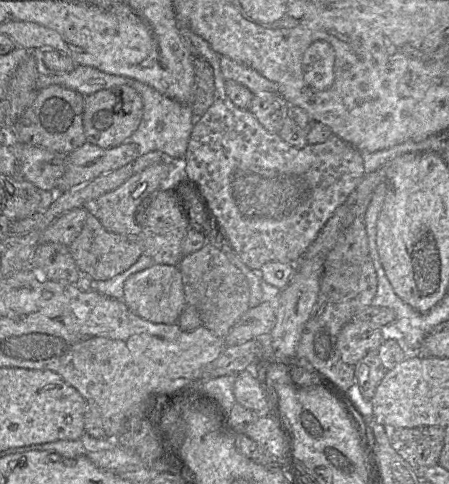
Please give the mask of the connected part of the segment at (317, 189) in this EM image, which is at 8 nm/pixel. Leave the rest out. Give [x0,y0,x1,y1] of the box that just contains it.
[178,25,364,271]

